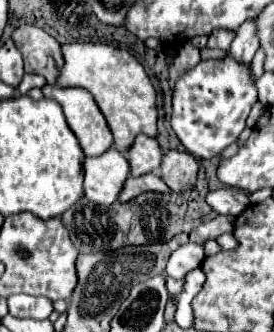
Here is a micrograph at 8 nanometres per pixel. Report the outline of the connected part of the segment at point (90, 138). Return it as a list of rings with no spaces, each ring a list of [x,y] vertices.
[[[45,85],[43,95],[61,103],[67,123],[87,157],[103,155],[113,145],[111,129],[87,89]]]

